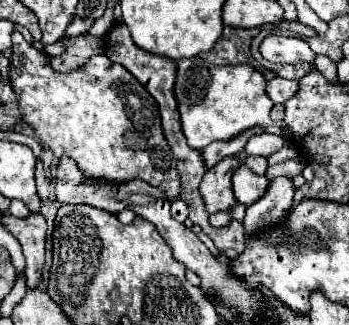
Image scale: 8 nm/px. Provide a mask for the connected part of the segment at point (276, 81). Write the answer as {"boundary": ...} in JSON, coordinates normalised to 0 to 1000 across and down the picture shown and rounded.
{"boundary":[[[794,234],[777,252],[765,252],[765,289],[788,320],[811,320],[822,302],[834,302],[834,289],[845,289],[845,277],[851,277],[845,246],[817,246]]]}

